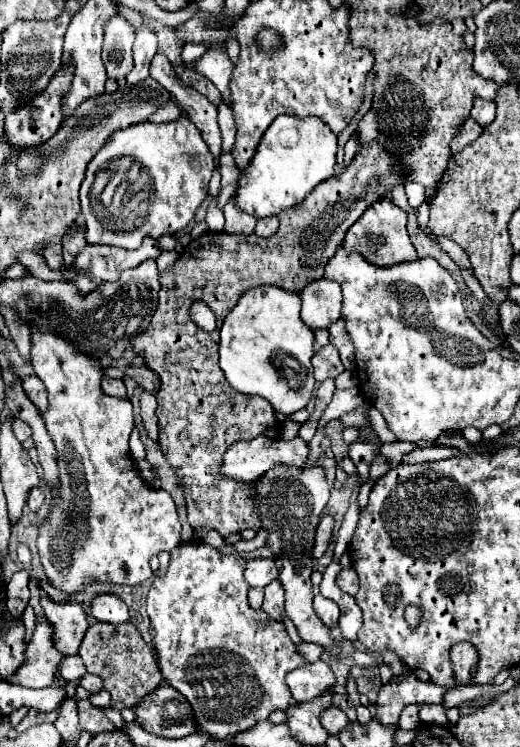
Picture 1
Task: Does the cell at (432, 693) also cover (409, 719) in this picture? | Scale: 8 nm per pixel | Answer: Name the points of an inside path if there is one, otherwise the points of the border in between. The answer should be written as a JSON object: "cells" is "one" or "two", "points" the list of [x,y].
{"cells":"two","points":[[396,727],[400,715],[406,706],[409,706],[411,704],[421,705]]}

